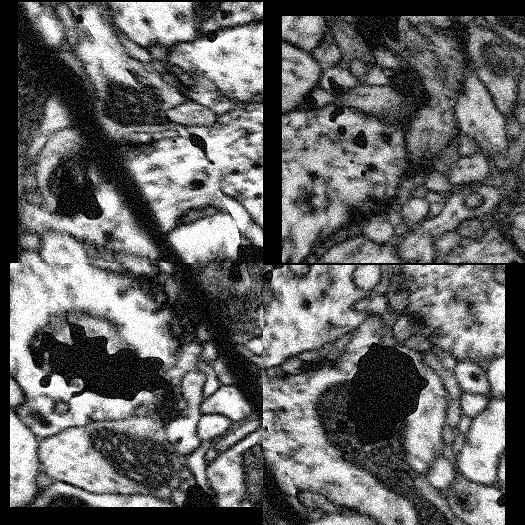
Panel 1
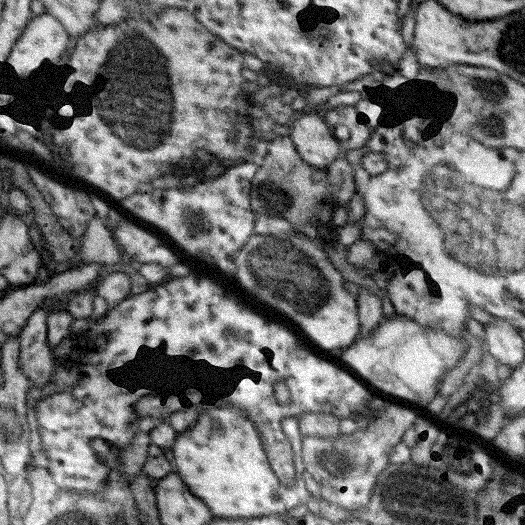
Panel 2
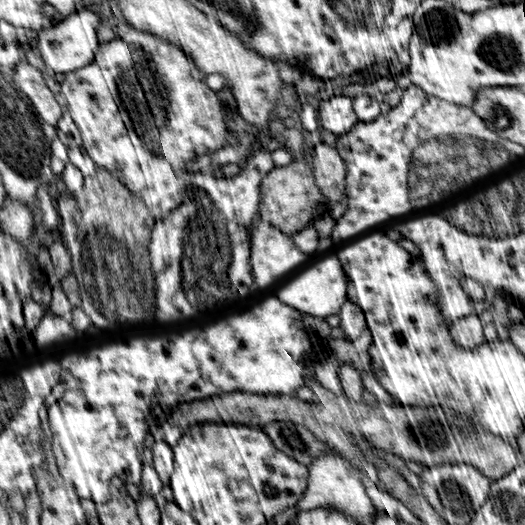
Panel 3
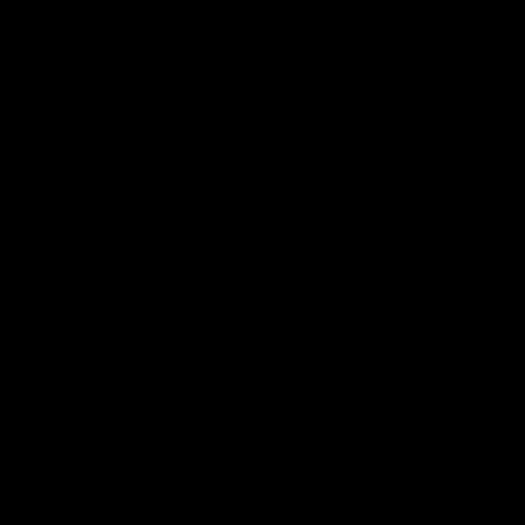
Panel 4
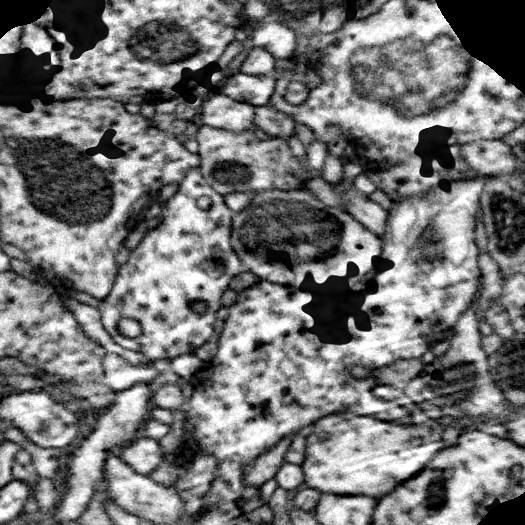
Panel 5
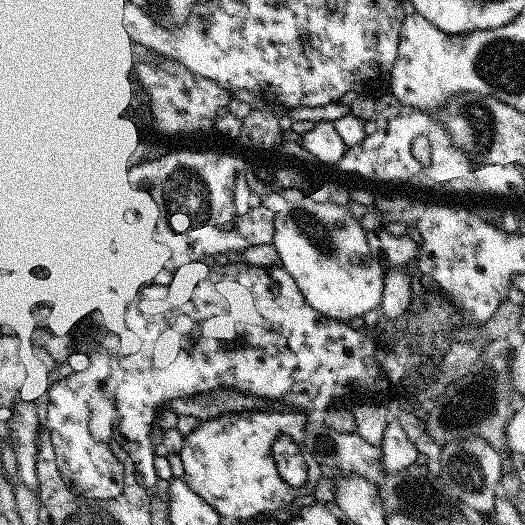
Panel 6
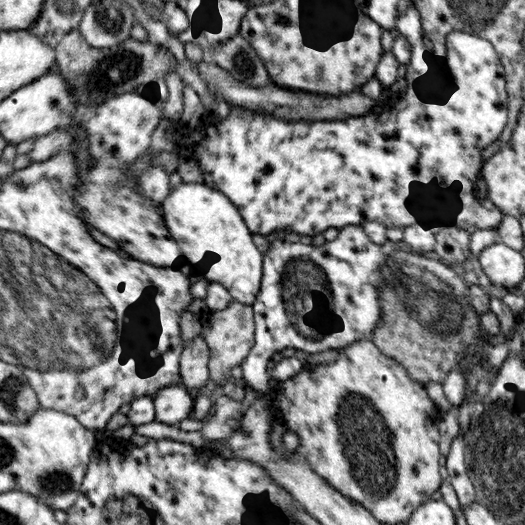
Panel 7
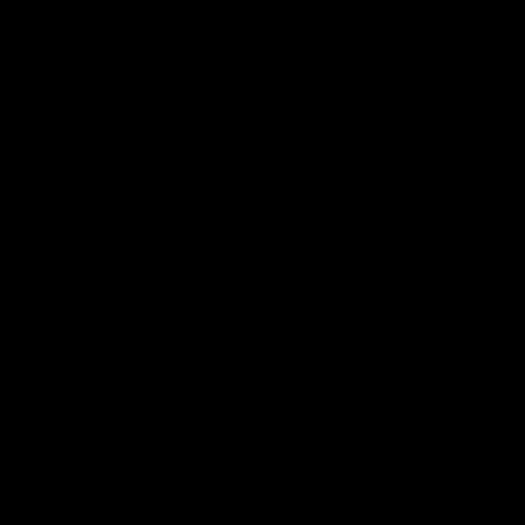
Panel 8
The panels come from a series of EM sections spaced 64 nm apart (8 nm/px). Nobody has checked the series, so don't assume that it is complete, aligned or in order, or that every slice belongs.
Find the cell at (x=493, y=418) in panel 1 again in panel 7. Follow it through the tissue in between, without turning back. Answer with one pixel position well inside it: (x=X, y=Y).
(x=432, y=524)

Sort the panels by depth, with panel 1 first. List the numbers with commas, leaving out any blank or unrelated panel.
1, 5, 2, 6, 7, 3

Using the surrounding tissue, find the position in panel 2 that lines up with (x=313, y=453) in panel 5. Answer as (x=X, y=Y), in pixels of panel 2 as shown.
(x=196, y=431)

